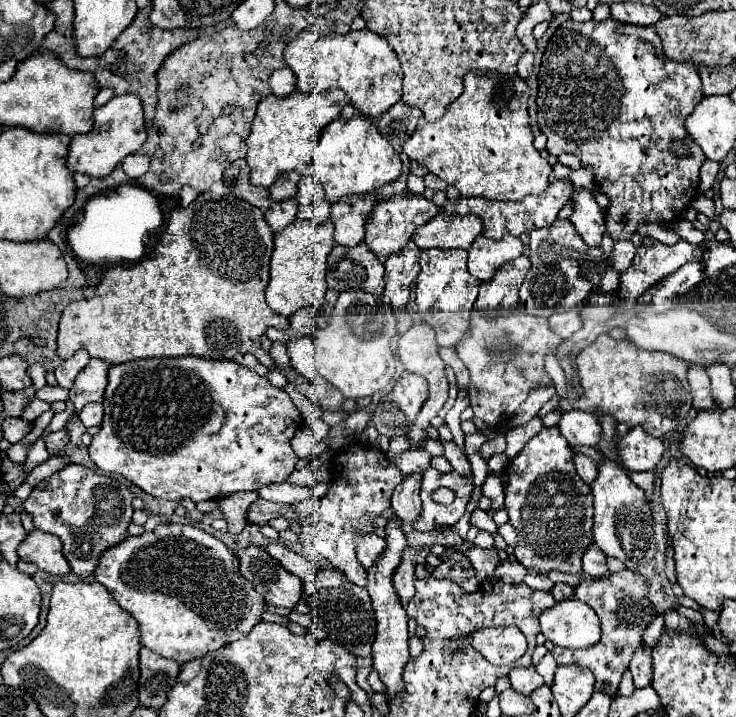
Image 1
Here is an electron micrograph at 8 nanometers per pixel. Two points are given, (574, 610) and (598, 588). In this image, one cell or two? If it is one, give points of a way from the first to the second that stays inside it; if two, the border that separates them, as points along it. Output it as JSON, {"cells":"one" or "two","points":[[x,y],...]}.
{"cells":"two","points":[[555,646],[571,650],[589,649],[596,646],[596,643],[601,639],[601,625],[596,612],[593,612],[589,605],[575,598]]}

